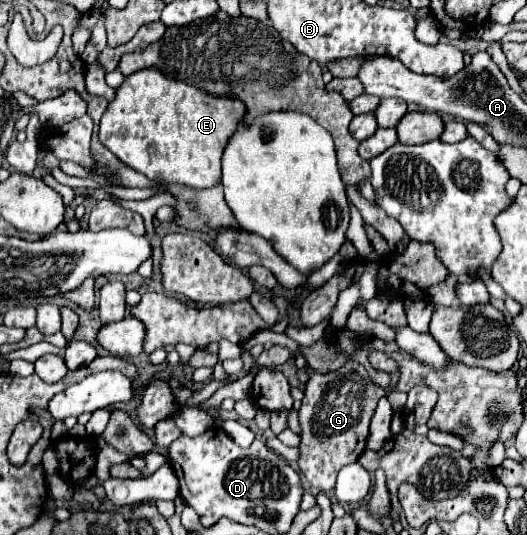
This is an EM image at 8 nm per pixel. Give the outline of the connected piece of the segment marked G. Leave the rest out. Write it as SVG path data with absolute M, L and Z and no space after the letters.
M348 363L336 373L320 375L308 367L310 381L304 389L304 401L300 407L300 425L302 425L302 443L300 443L300 471L308 483L324 493L332 493L334 479L344 465L358 461L366 449L368 427L376 403L386 391L378 389L366 369L358 363Z

